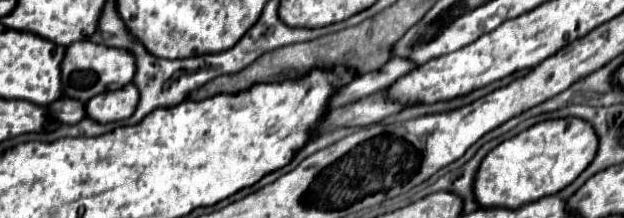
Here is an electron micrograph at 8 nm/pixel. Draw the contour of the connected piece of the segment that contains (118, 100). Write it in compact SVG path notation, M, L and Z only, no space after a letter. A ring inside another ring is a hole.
M129 85L123 87L121 91L107 91L105 95L97 95L85 105L85 109L89 117L93 117L95 121L111 123L129 119L129 115L133 115L133 111L137 109L137 99L139 99L137 87Z

